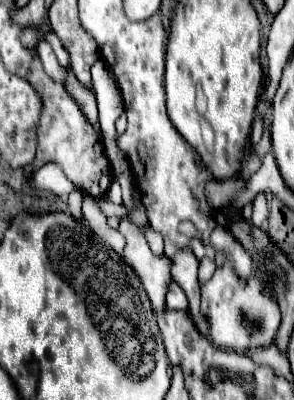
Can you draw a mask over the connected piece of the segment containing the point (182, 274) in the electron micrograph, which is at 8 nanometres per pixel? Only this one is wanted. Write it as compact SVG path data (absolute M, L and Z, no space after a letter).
M180 249L178 255L170 257L172 263L172 277L178 281L178 285L184 289L188 303L190 303L190 315L198 327L198 331L208 337L208 323L204 315L200 313L200 287L198 287L198 259L190 249Z

